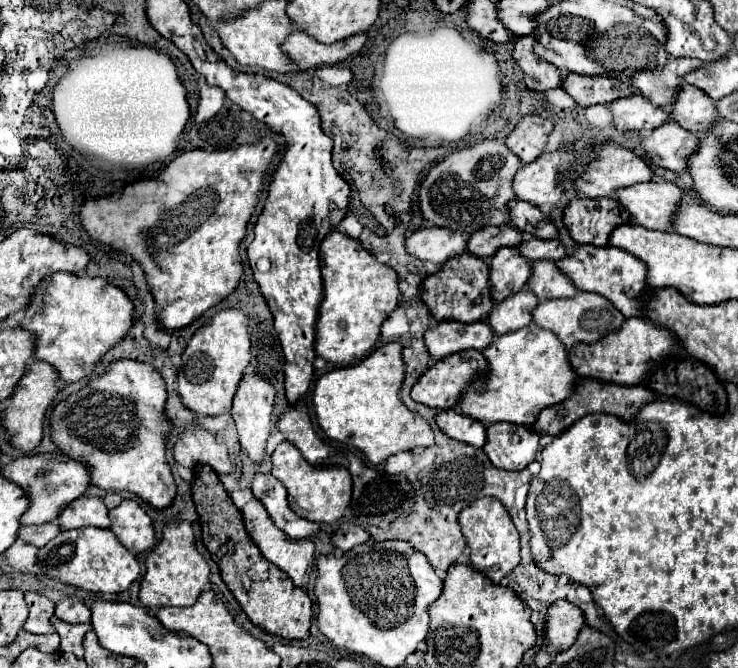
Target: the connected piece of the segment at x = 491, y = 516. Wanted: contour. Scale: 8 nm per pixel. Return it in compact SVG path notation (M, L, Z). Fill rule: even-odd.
M485 496L459 512L459 524L461 524L463 536L467 538L467 544L471 548L471 566L475 570L487 574L487 578L491 578L495 584L499 584L501 578L507 576L521 560L519 532L515 530L515 524L513 524L507 508L499 500Z

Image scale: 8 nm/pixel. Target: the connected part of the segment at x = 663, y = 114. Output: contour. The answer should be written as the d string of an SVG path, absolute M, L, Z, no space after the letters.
M639 94L619 98L617 102L611 102L607 108L613 114L615 128L621 132L627 130L651 132L655 126L661 126L663 122L671 122L671 116L665 108L651 106L651 102L639 98Z

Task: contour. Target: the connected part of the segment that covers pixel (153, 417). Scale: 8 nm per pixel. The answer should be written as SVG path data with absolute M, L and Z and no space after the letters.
M133 360L111 362L99 378L89 380L87 386L73 392L67 400L61 400L53 408L49 418L51 440L63 454L75 458L89 470L93 486L101 490L113 490L113 492L129 490L155 508L167 508L177 494L177 486L171 476L169 464L165 460L163 436L171 426L163 412L165 400L167 400L165 382L153 366L143 362L133 362Z

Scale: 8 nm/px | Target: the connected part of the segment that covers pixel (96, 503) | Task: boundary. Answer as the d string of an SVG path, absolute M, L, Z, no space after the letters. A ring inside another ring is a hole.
M81 496L73 500L57 518L59 526L63 530L71 528L83 528L83 526L95 526L95 528L109 528L109 518L107 518L107 508L101 498L91 498L91 496Z

